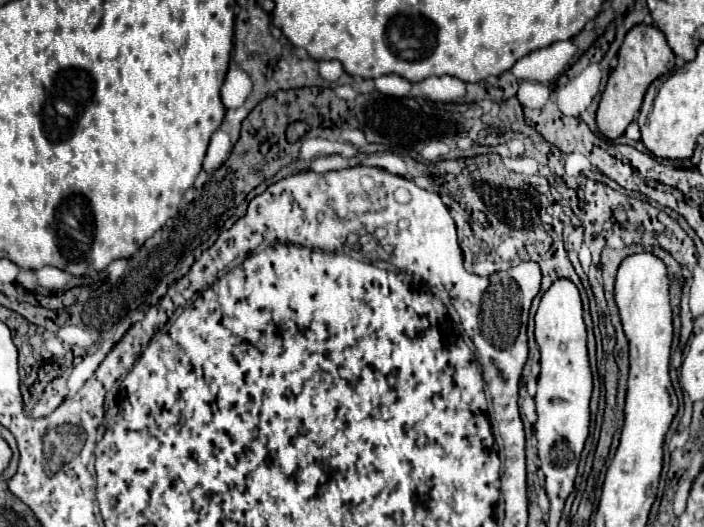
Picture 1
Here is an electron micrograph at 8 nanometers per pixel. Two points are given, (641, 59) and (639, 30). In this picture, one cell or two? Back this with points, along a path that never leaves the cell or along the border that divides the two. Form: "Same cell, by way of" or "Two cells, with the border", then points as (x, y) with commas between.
Same cell, by way of (640, 58)

